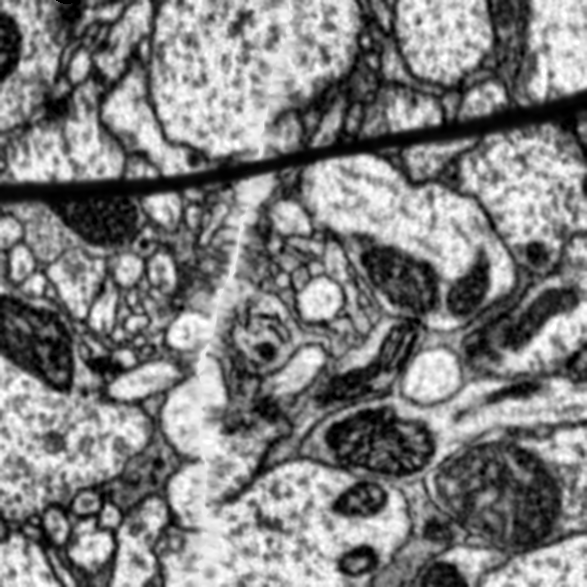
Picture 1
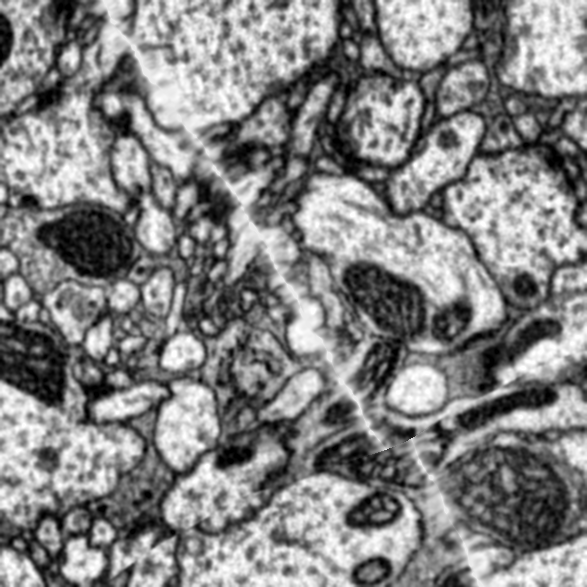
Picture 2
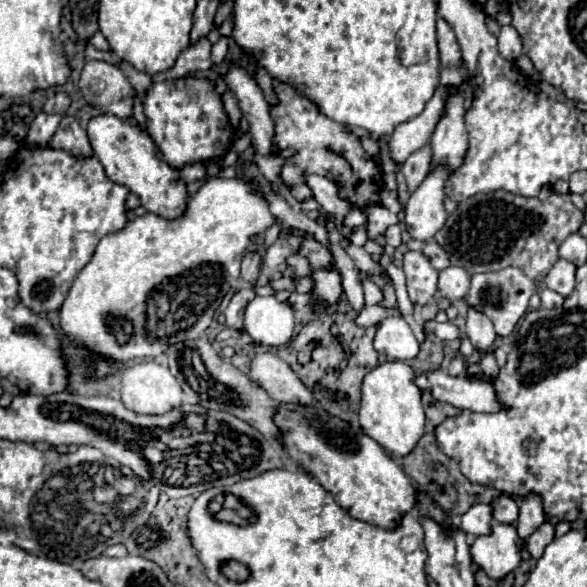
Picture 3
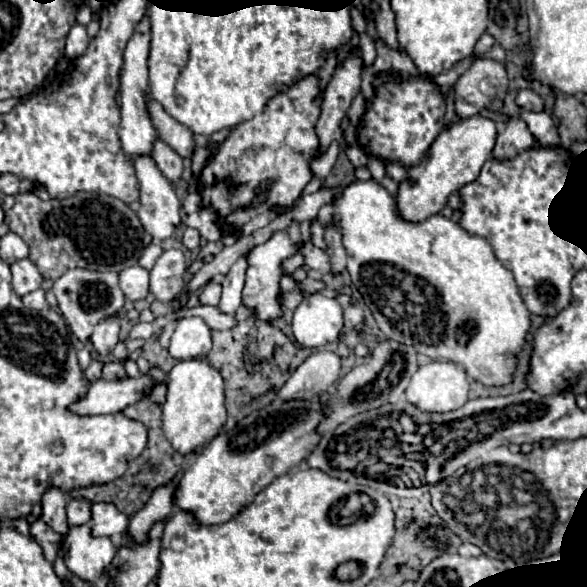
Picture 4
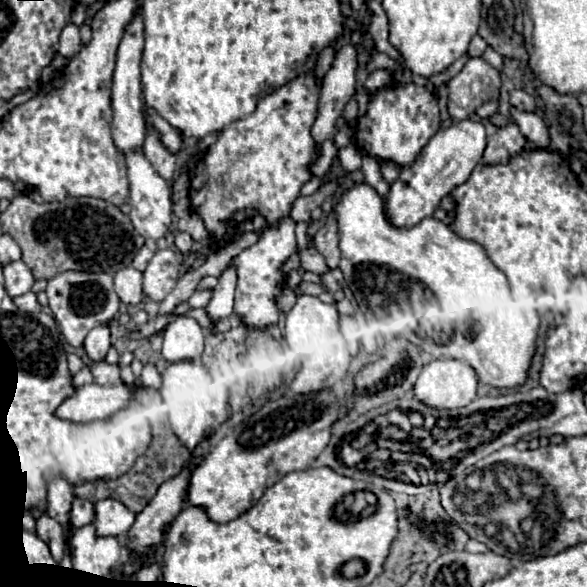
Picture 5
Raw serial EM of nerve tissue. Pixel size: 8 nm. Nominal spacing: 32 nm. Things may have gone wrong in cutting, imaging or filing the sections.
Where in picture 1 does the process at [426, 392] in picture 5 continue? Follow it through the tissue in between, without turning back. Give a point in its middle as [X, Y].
[433, 376]

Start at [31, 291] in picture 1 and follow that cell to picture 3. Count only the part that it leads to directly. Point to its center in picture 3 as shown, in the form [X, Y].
[549, 299]

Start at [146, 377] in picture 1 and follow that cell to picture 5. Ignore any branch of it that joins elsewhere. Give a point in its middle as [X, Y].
[92, 401]

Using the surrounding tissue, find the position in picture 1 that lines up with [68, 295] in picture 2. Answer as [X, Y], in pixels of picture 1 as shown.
[72, 267]

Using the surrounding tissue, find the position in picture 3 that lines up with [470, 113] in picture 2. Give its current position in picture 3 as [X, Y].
[99, 114]

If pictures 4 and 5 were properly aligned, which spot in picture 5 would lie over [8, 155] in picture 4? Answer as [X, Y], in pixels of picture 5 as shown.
[1, 157]

